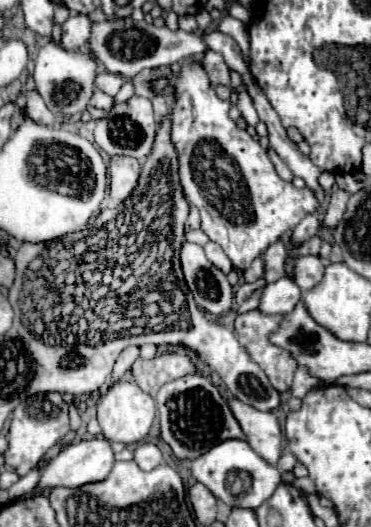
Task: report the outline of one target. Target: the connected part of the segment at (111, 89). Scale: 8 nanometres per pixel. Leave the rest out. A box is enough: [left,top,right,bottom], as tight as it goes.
[95,73,127,95]

